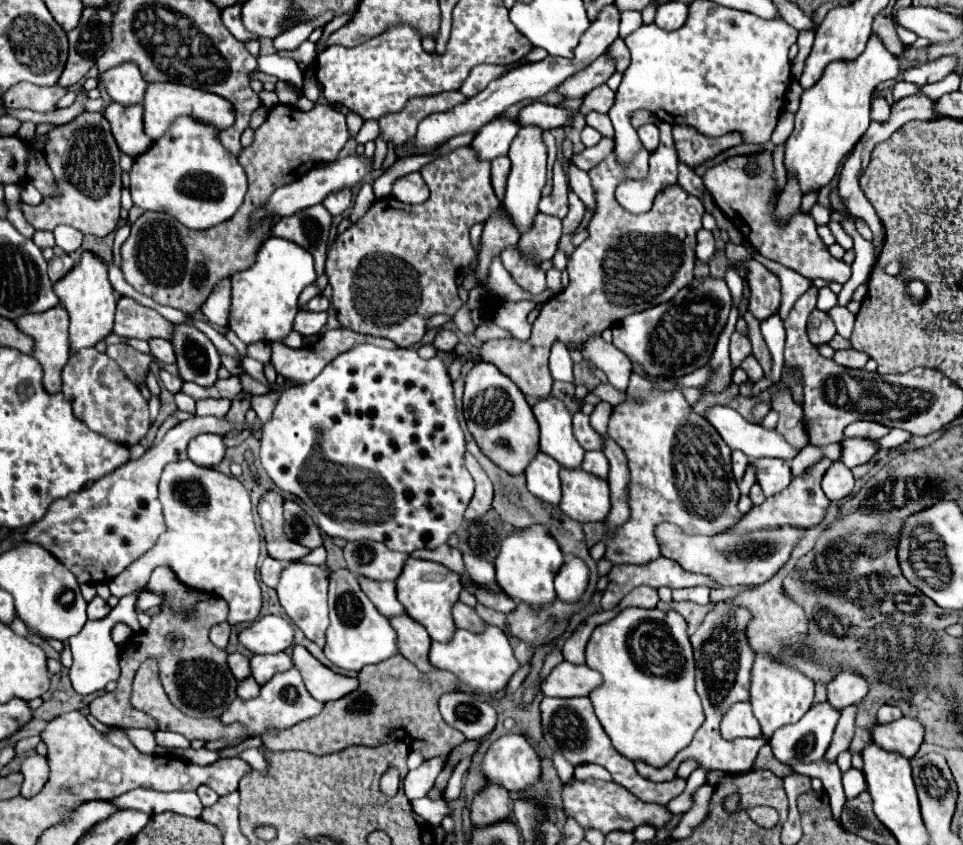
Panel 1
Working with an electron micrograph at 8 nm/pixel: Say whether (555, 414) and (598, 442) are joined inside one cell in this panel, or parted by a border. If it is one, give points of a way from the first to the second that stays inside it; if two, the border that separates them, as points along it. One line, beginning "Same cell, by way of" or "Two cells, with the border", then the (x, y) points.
Two cells, with the border (573, 416), (573, 434), (580, 443), (580, 446), (586, 451)

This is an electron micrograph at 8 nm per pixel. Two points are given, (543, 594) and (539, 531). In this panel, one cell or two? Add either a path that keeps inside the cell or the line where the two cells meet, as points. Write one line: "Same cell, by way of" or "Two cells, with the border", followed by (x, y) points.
Same cell, by way of (528, 592)

